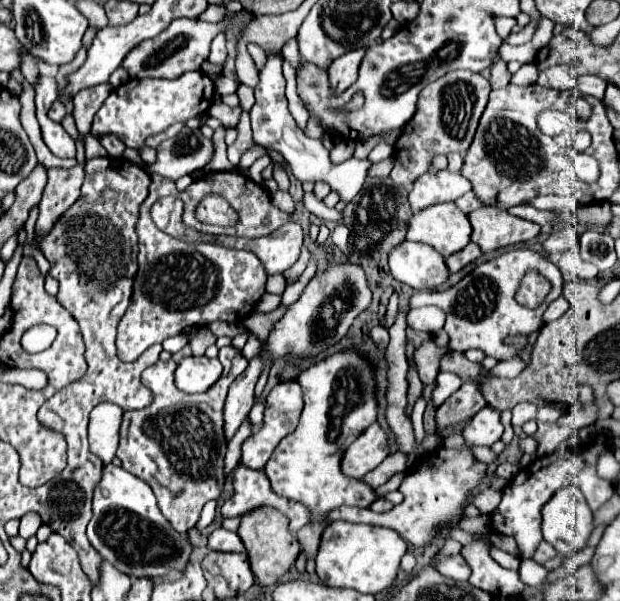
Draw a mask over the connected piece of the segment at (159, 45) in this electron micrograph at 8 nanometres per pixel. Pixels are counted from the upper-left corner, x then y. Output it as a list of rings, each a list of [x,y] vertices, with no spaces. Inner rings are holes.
[[[176,18],[170,22],[170,26],[160,32],[156,38],[140,42],[130,54],[124,58],[122,66],[128,70],[130,78],[178,78],[184,72],[200,70],[200,64],[210,54],[210,42],[220,32],[226,30],[224,22],[210,24],[202,20],[190,20],[190,18]]]

